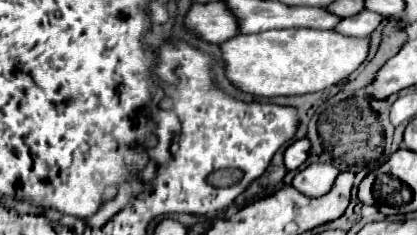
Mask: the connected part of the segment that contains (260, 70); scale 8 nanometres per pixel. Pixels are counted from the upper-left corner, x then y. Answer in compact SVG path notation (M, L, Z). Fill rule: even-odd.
M316 29L264 31L256 35L236 35L220 45L220 53L224 59L226 77L238 91L256 97L290 97L290 95L316 93L346 79L366 59L368 39L346 37L336 31L316 31Z

